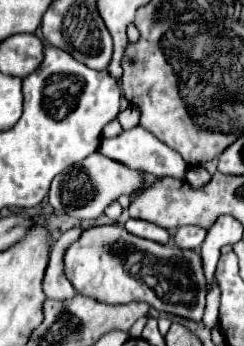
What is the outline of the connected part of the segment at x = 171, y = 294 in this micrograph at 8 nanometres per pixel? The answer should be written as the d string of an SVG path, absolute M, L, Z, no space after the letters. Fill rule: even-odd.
M122 225L92 227L64 253L64 273L80 295L102 303L144 301L150 307L200 321L204 315L206 277L202 257L196 249L182 249L174 237L166 245L130 235Z

